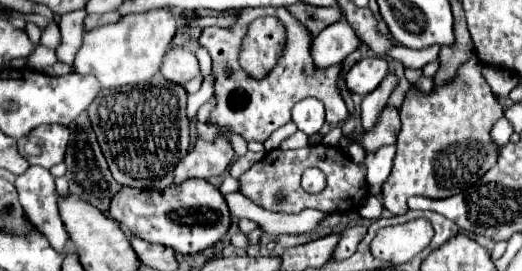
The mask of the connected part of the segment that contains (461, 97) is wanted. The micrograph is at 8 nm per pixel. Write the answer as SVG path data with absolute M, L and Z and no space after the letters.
M477 56L457 68L457 74L443 86L433 86L429 94L411 86L401 104L401 132L393 170L383 184L383 206L391 214L407 212L409 196L449 198L473 186L495 162L497 150L491 146L489 130L503 116L503 106L491 94L481 76L483 62Z

